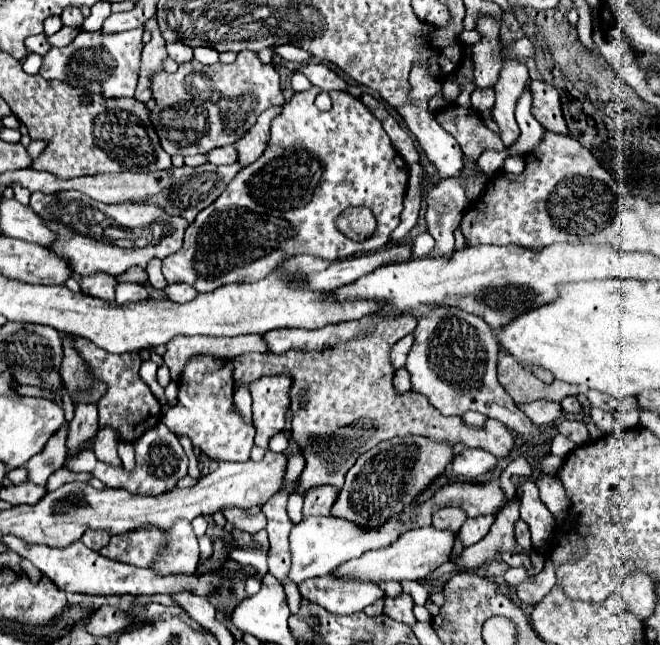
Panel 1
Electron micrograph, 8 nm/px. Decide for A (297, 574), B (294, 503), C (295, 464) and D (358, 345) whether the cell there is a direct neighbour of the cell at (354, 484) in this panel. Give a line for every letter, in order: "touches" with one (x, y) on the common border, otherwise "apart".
A: touches (374, 528)
B: apart
C: apart
D: touches (388, 440)

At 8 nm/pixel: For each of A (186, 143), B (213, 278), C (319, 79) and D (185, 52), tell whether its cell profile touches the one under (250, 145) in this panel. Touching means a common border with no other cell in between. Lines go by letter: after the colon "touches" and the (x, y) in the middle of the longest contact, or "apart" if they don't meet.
A: touches (256, 120)
B: touches (269, 138)
C: apart
D: apart

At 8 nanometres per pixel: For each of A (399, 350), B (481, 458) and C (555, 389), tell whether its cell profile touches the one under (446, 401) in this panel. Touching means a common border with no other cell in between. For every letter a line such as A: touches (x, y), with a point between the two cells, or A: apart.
A: touches (409, 350)
B: apart
C: touches (499, 382)

